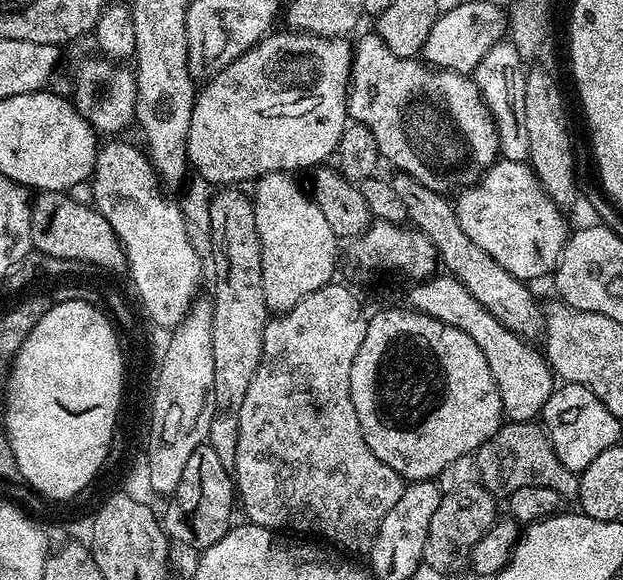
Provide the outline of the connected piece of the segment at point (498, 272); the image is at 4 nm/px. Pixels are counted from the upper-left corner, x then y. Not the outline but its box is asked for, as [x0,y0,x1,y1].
[393,172,544,339]

